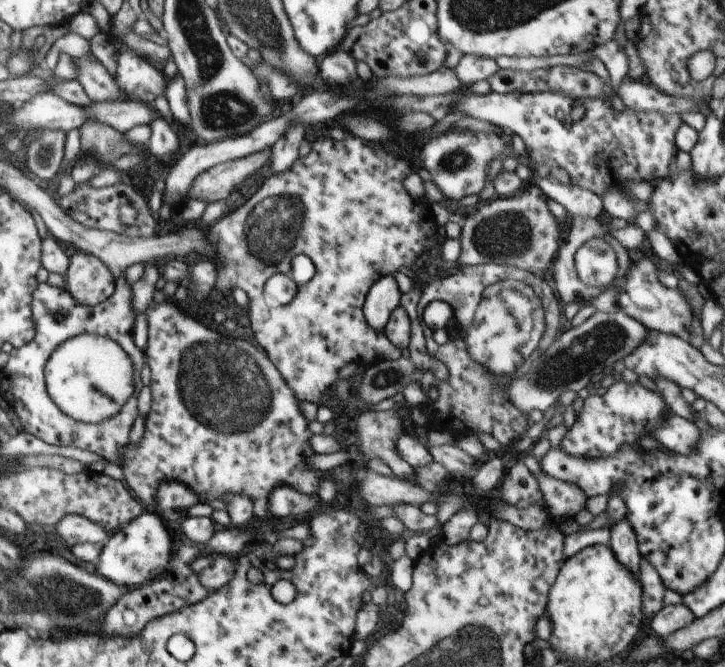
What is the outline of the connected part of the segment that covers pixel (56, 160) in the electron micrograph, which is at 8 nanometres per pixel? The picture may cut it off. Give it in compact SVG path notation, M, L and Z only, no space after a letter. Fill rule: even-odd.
M46 130L38 133L29 146L28 168L42 183L58 176L66 154L67 133L64 130Z

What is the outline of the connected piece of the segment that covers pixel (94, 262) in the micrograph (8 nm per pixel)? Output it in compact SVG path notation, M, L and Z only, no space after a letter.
M84 252L72 257L67 288L84 306L98 306L110 300L117 291L116 274L102 258Z

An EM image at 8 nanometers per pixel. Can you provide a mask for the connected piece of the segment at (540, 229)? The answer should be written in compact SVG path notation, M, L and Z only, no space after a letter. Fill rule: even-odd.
M531 185L528 189L523 188L516 196L502 198L495 196L486 202L476 206L476 211L468 214L461 226L461 253L457 261L465 266L478 266L488 263L513 266L530 272L546 270L552 262L552 258L558 252L558 222L550 212L547 204L548 196L538 185Z

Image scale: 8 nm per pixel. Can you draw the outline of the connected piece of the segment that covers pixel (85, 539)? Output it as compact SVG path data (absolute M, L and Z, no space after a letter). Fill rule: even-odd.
M78 513L66 515L66 518L58 524L57 530L70 546L86 543L102 544L113 535L102 524Z

